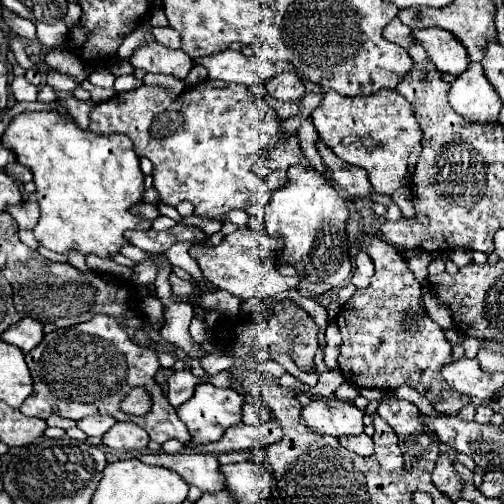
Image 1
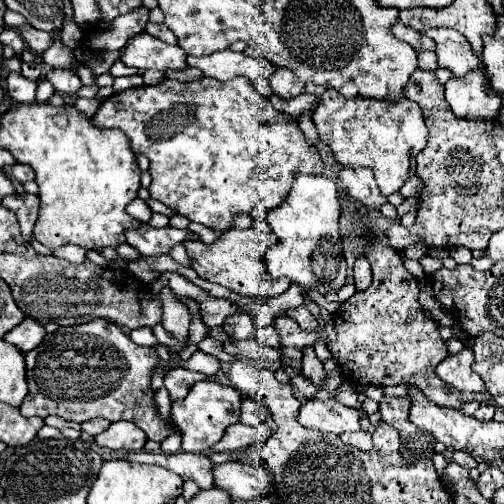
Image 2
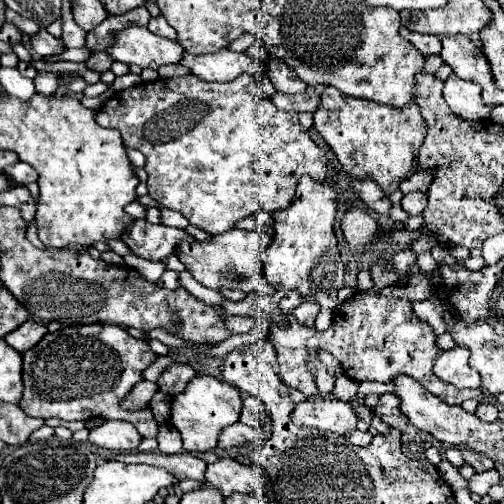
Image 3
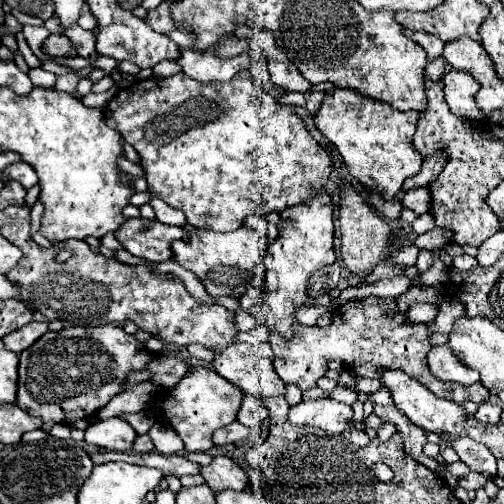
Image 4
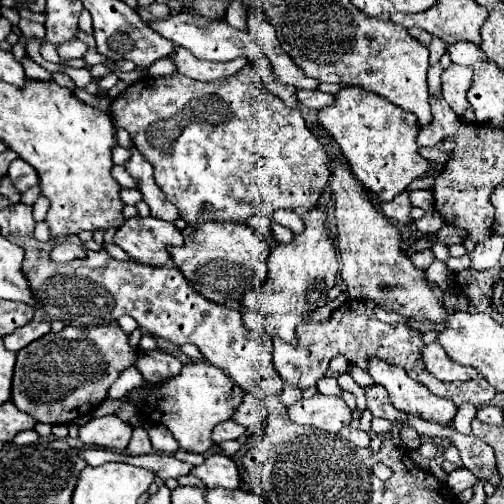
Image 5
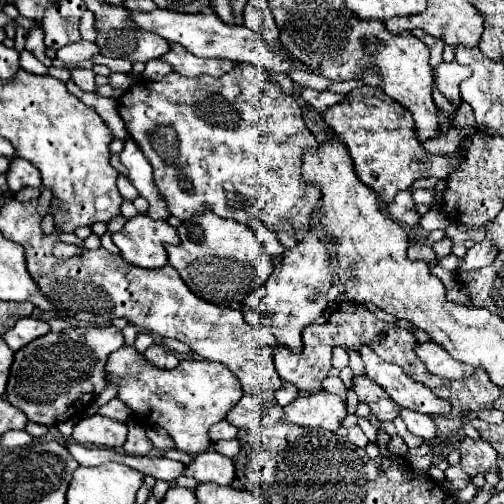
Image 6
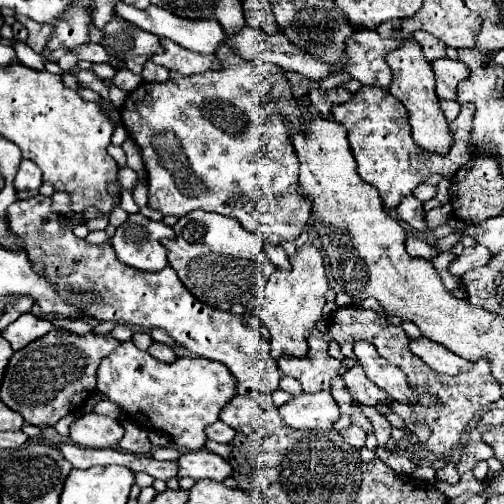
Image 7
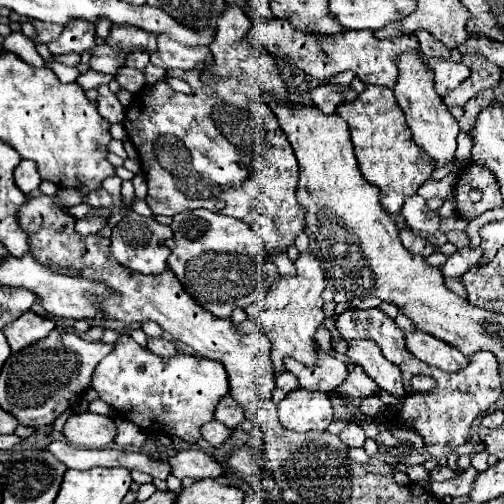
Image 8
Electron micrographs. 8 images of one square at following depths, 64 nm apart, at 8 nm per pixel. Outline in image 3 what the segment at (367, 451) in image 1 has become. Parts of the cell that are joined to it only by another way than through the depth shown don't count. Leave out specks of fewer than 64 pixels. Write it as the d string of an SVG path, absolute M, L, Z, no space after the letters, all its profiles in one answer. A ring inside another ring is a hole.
M352 430L346 434L346 440L350 444L356 444L356 446L368 446L370 440L372 440L372 434L370 432L360 432L360 430Z

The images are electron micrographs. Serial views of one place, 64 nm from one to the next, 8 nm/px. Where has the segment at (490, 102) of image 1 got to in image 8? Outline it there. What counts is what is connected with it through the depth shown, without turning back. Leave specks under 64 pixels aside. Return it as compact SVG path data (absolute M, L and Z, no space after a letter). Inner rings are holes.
M428 60L428 66L434 70L434 82L436 82L436 92L438 96L446 96L448 92L452 92L462 80L466 80L470 76L470 68L460 64L460 62L452 62L452 60Z

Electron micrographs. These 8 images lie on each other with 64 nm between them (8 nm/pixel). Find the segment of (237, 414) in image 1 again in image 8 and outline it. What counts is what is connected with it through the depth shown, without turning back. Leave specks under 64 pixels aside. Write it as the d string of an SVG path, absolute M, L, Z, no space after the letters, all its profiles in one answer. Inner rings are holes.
M122 334L114 350L100 360L94 370L92 388L120 416L136 426L150 432L178 436L186 444L196 444L202 438L200 428L204 422L214 420L216 404L230 392L228 374L220 362L188 354L160 358L148 348L138 346L128 334Z

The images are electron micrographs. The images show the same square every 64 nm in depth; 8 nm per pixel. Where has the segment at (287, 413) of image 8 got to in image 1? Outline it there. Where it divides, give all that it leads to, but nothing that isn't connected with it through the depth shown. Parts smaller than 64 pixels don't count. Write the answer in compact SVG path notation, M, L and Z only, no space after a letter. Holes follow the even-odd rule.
M338 398L312 400L308 406L302 408L302 418L312 430L336 438L358 436L364 432L364 412L352 402L344 402Z

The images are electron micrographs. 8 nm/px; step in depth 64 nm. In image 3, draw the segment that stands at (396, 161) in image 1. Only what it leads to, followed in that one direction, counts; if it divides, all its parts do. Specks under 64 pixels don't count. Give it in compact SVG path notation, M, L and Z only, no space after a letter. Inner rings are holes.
M332 86L322 92L322 102L314 112L314 128L334 150L346 174L354 178L372 176L386 196L396 192L400 182L410 176L420 144L426 136L424 118L414 102L404 108L392 108L372 100L344 96Z

